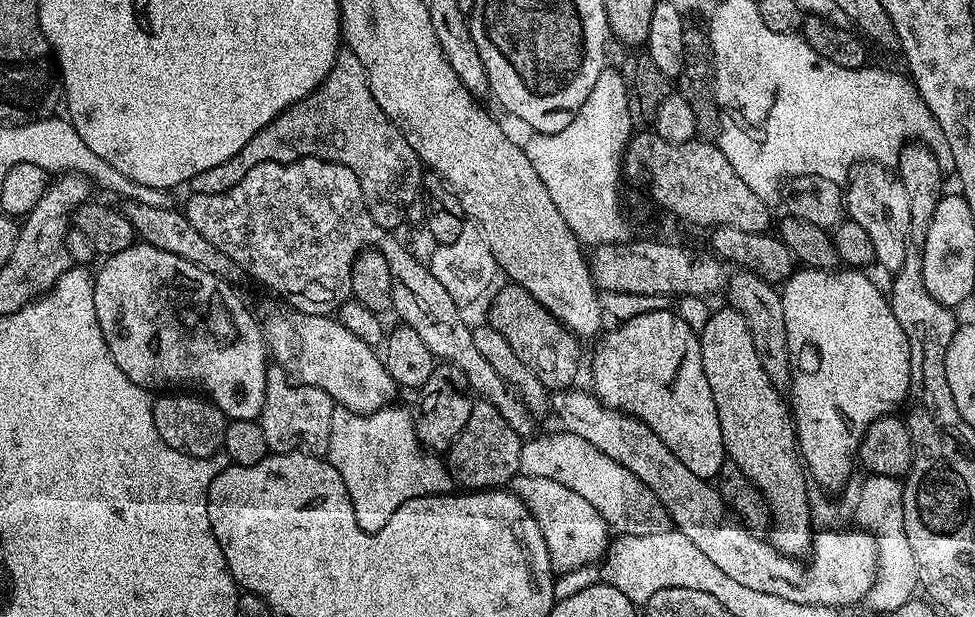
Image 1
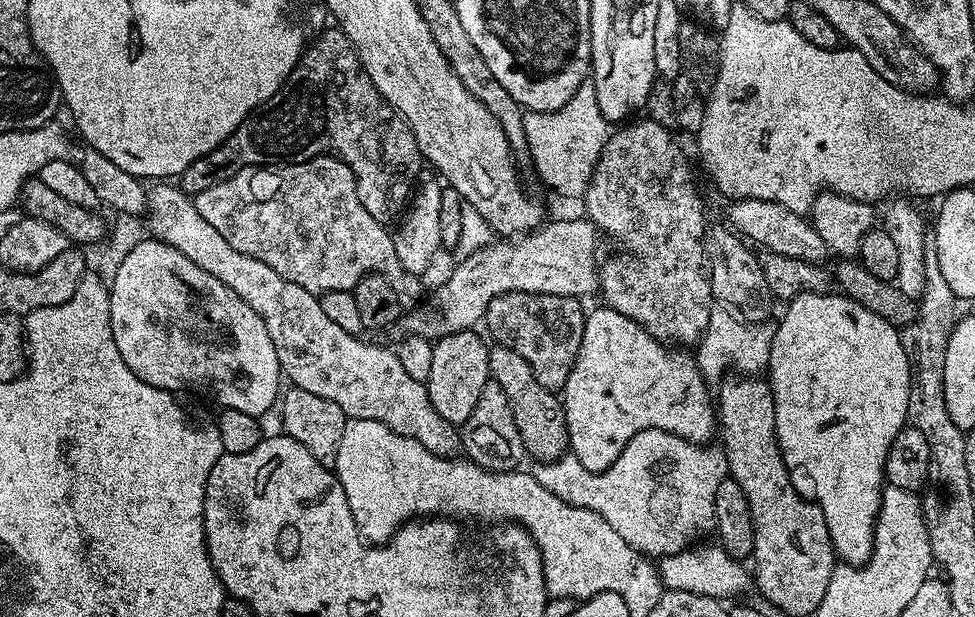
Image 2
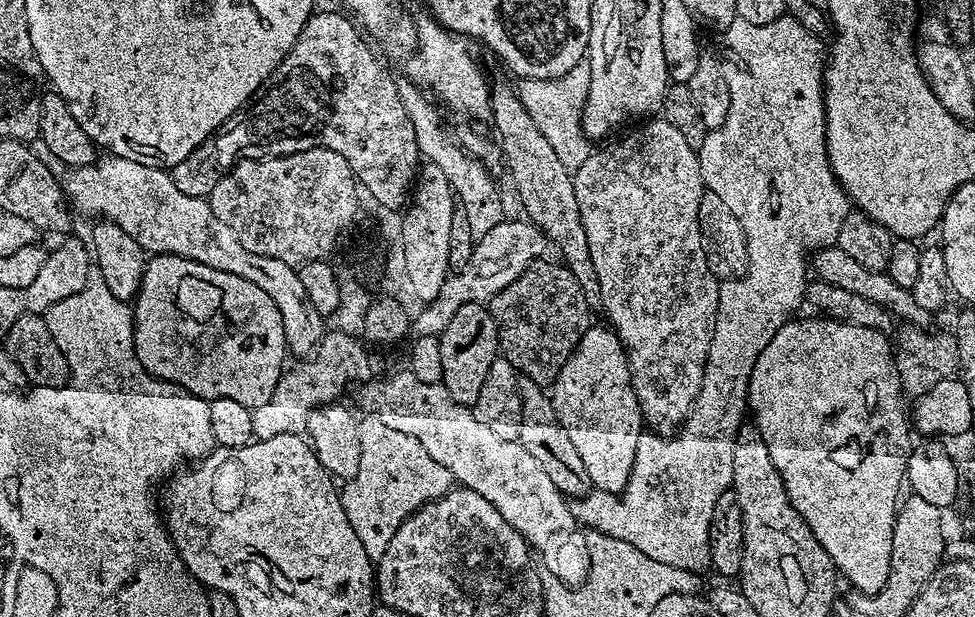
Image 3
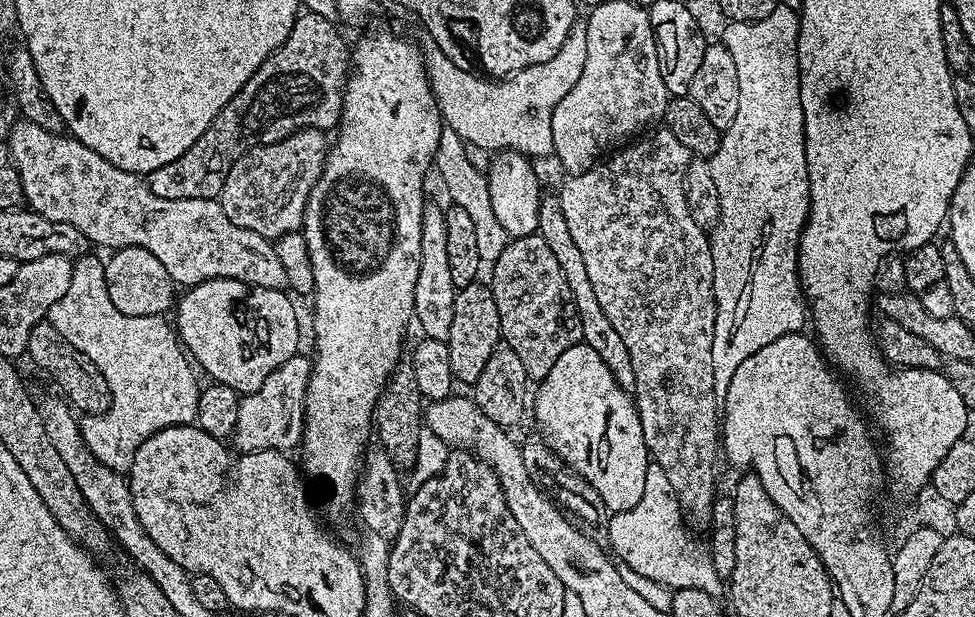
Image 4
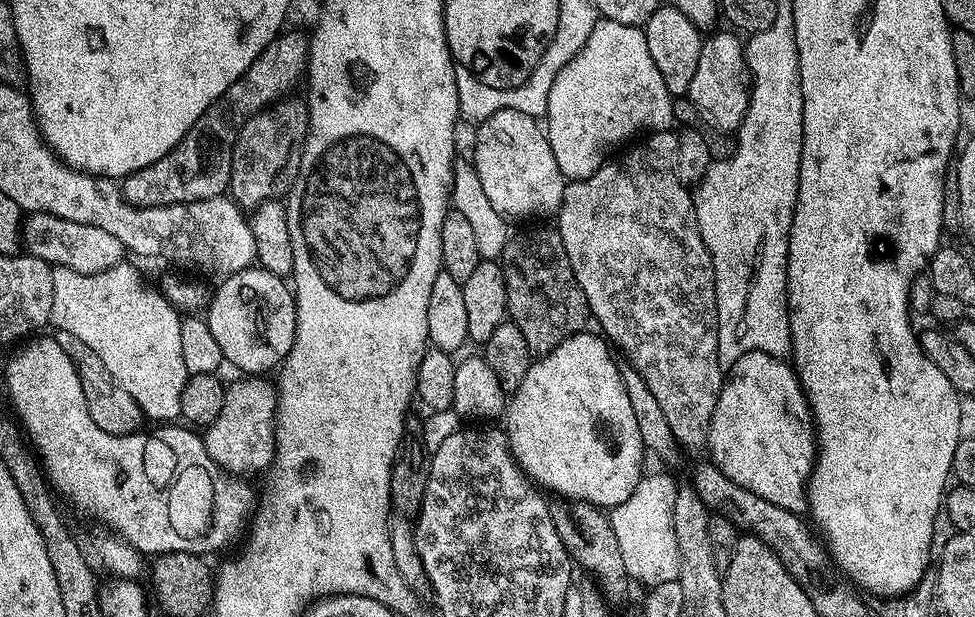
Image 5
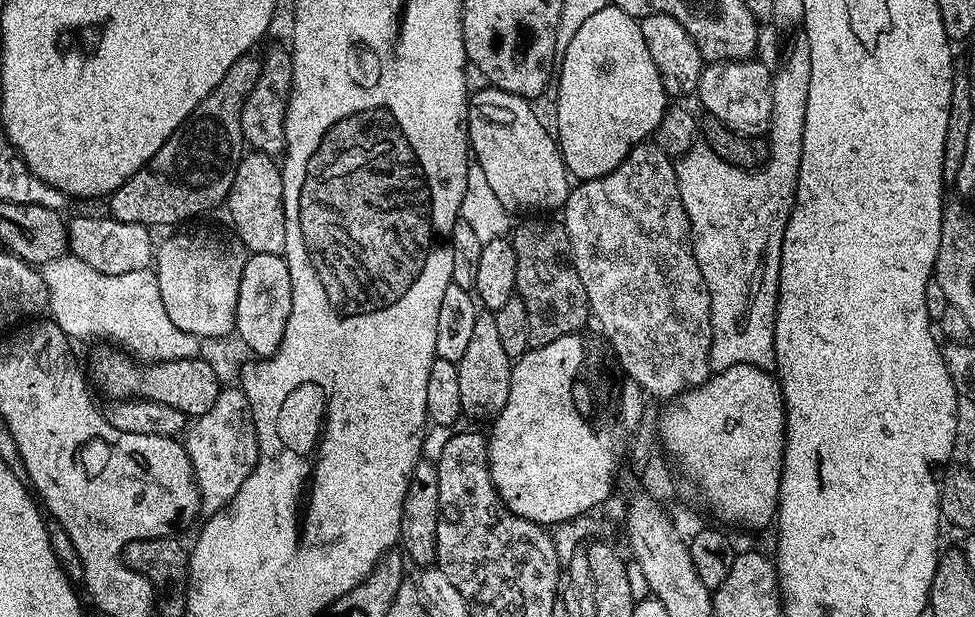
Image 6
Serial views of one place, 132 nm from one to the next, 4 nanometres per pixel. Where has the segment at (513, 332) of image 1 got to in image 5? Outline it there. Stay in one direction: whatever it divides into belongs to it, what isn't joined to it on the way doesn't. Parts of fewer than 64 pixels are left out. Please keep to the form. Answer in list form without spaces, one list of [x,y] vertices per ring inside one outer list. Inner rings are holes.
[[[555,227],[532,228],[529,232],[509,235],[508,245],[504,248],[502,267],[506,278],[506,298],[508,299],[508,316],[522,330],[526,337],[526,346],[533,357],[548,355],[554,346],[558,346],[566,338],[576,332],[585,331],[590,324],[590,313],[586,294],[582,286],[574,278],[574,270],[570,266],[570,258],[566,254],[566,246],[562,246],[562,238]]]

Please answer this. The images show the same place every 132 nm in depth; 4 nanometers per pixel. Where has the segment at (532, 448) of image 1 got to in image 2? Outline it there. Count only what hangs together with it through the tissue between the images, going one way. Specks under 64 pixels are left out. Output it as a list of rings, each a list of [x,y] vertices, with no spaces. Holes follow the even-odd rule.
[[[651,428],[636,432],[634,438],[618,454],[618,458],[606,470],[591,472],[578,462],[578,458],[571,454],[559,456],[556,460],[546,460],[535,465],[534,474],[550,494],[558,494],[562,502],[582,506],[594,510],[634,550],[643,552],[649,558],[659,558],[678,554],[682,550],[693,547],[697,542],[703,541],[707,532],[711,533],[716,526],[714,514],[714,498],[718,494],[718,486],[722,486],[724,480],[729,479],[728,459],[723,447],[712,448],[708,444],[698,444],[693,439],[676,436],[673,432]]]

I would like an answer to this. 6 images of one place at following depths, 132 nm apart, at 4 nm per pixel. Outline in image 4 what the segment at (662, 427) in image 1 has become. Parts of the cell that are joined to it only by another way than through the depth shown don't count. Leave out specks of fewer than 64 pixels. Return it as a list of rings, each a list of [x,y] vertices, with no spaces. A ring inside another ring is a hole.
[[[582,342],[570,346],[570,350],[566,350],[566,354],[558,358],[558,362],[554,362],[550,374],[546,374],[546,378],[539,381],[537,388],[540,389],[537,392],[535,389],[534,400],[536,396],[536,424],[540,427],[539,439],[548,444],[550,450],[554,450],[554,454],[565,460],[578,475],[586,478],[586,482],[590,482],[594,490],[598,490],[609,513],[629,511],[638,505],[646,488],[650,453],[644,441],[642,426],[638,422],[638,413],[635,407],[630,406],[629,393],[624,392],[622,386],[618,386],[614,374],[606,370],[606,362],[598,358],[598,350]]]

